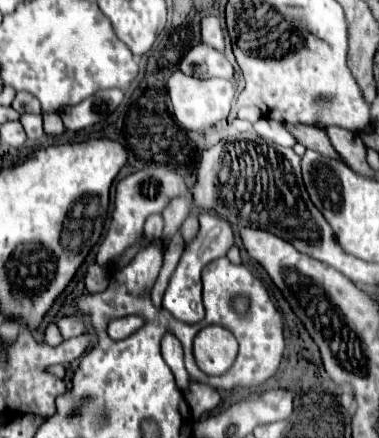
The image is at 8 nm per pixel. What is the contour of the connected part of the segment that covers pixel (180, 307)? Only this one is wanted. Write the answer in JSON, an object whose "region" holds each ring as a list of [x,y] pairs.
{"region":[[[223,221],[221,231],[219,231],[219,227],[217,227],[217,231],[215,231],[215,227],[213,227],[213,231],[209,229],[209,235],[205,231],[199,231],[195,235],[195,239],[189,245],[185,245],[185,251],[183,251],[183,255],[179,259],[177,269],[171,275],[169,287],[167,287],[165,297],[163,297],[163,307],[175,319],[179,319],[183,323],[199,323],[205,317],[205,309],[203,309],[202,302],[202,269],[209,261],[227,255],[227,251],[231,249],[231,245],[233,245],[233,231],[231,231],[231,225],[227,221]]]}

